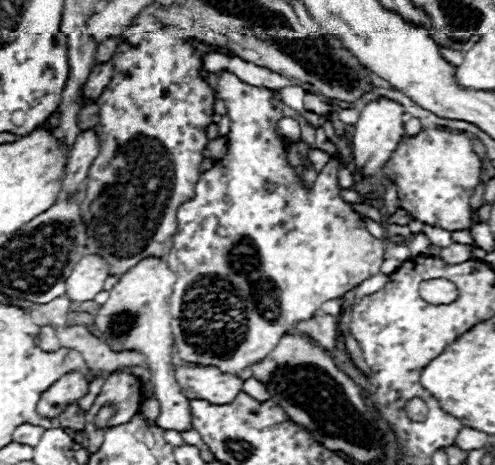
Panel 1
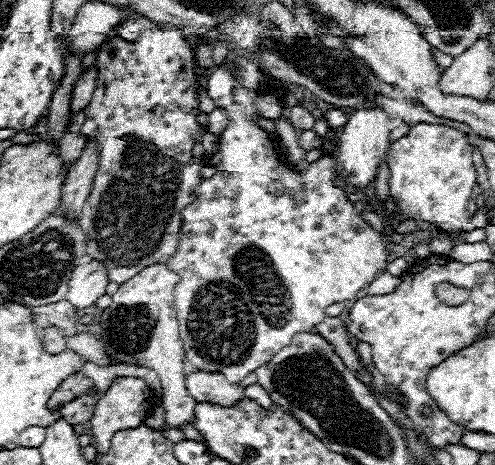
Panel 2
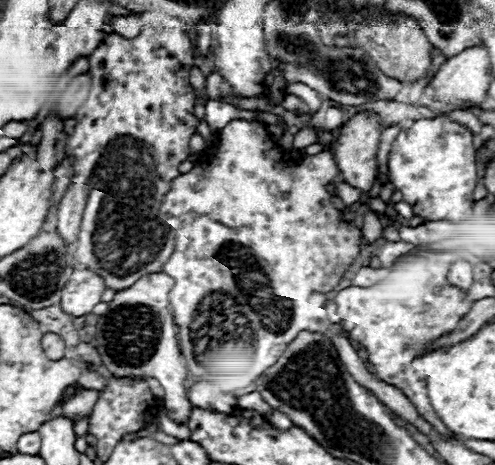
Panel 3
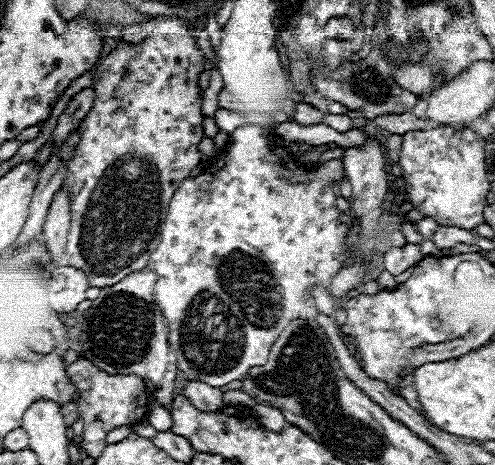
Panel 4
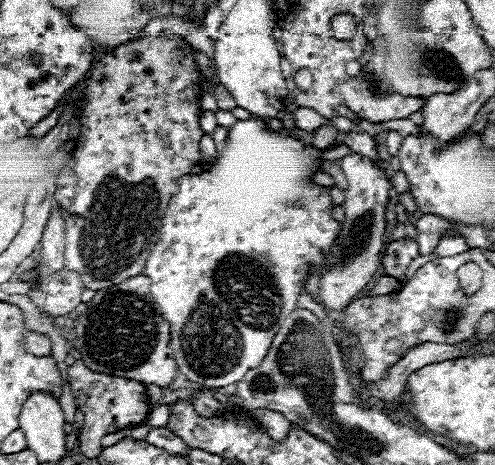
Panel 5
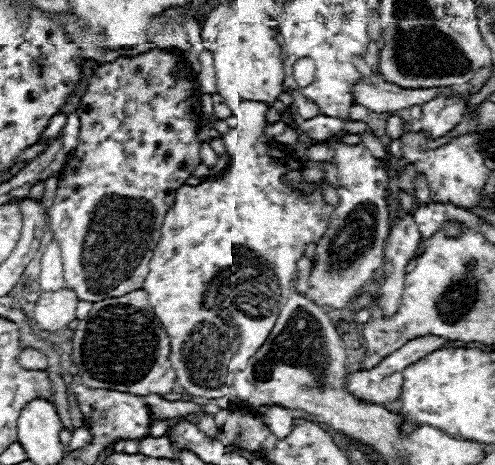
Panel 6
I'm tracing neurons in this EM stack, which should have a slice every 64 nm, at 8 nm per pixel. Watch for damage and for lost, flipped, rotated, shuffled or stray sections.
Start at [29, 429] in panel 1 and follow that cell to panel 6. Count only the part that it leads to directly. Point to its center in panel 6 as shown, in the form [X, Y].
[15, 454]

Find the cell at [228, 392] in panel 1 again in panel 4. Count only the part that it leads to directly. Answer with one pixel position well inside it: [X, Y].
[204, 397]

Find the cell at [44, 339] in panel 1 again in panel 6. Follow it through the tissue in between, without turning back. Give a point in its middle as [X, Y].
[31, 359]

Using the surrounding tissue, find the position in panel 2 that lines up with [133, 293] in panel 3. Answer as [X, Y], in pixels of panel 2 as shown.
[131, 288]

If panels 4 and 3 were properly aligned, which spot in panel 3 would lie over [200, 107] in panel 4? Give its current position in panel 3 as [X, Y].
[190, 101]

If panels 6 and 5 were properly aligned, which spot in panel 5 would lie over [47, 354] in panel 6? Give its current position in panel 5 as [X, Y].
[48, 343]

